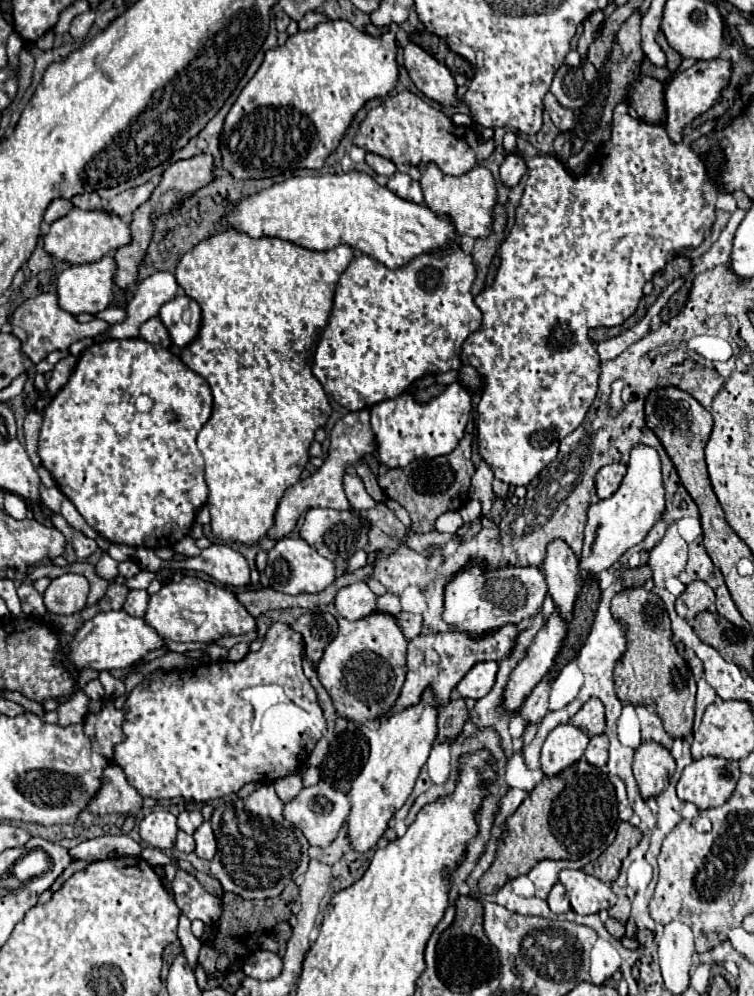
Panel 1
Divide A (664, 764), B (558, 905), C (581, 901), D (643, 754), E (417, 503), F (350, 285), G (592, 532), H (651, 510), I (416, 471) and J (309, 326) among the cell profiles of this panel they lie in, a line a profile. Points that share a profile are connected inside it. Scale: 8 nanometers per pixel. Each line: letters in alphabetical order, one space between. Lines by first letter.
A D
B
C
E I
F
G H
J

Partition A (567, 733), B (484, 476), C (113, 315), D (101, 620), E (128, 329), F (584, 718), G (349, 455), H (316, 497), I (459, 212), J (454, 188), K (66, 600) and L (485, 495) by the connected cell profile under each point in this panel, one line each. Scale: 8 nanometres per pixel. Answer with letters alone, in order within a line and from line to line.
A
B L
C
D
E
F
G H
I J
K

